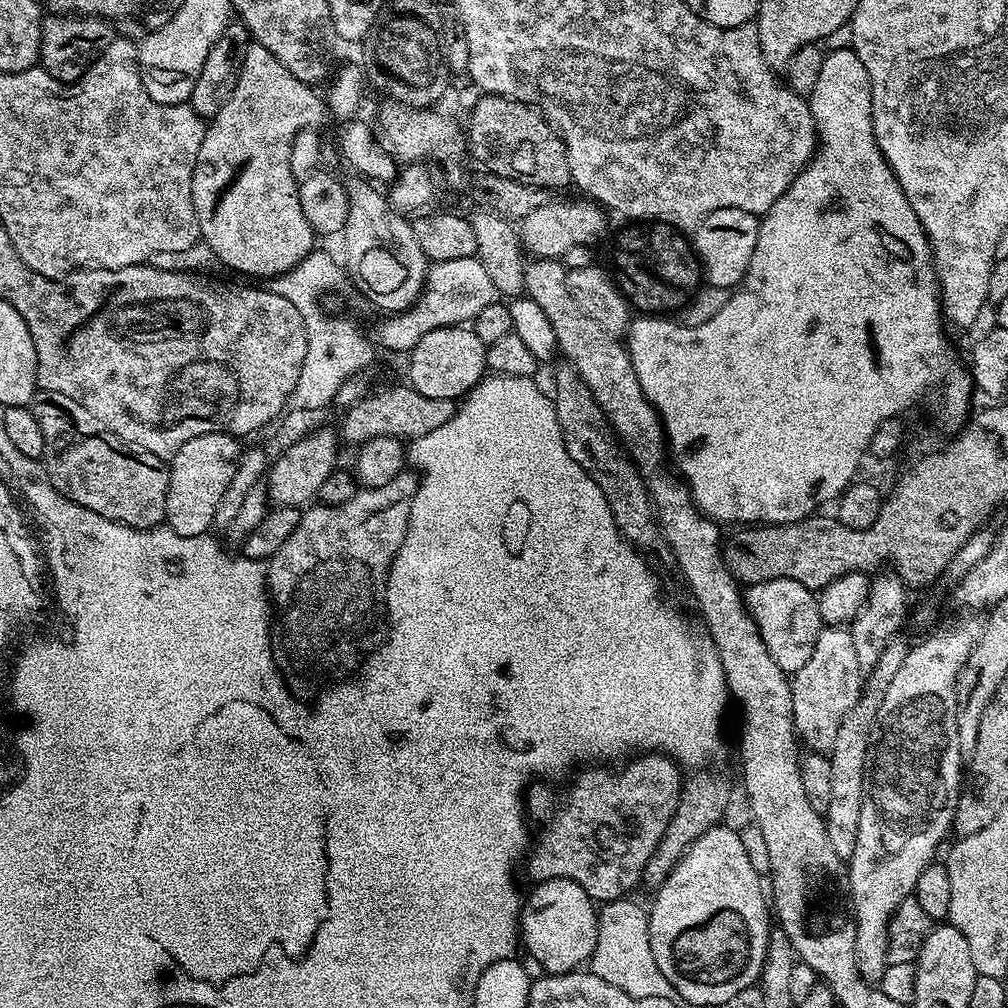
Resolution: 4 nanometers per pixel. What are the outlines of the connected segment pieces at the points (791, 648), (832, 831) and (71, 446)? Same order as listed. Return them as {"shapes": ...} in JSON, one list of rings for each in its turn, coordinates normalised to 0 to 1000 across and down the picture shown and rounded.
{"shapes":[[[[768,573],[764,577],[745,580],[740,587],[740,598],[743,609],[756,629],[756,637],[760,637],[760,645],[764,645],[764,653],[768,653],[768,657],[772,657],[772,661],[776,661],[776,665],[783,669],[795,665],[808,647],[808,639],[815,624],[811,588],[796,581],[796,577],[788,577],[786,573]]],[[[891,630],[883,633],[883,637],[879,637],[879,645],[875,645],[875,653],[871,655],[871,661],[860,668],[854,690],[836,713],[834,723],[831,724],[823,745],[823,800],[819,800],[815,809],[819,827],[823,827],[823,839],[827,839],[827,847],[831,847],[831,851],[838,855],[845,852],[847,839],[851,835],[851,815],[855,812],[855,792],[857,791],[857,767],[861,764],[863,731],[867,726],[869,709],[875,700],[875,692],[879,692],[879,685],[883,682],[884,675],[891,669],[895,657],[899,657],[901,652],[903,639],[897,634],[896,630]]],[[[37,388],[30,404],[38,423],[42,423],[44,465],[63,492],[130,524],[154,524],[164,519],[167,460],[160,453],[117,435],[65,391]]]]}

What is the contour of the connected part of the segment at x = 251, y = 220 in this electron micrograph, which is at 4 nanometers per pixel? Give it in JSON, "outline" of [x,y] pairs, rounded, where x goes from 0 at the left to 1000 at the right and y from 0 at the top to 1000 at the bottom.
{"outline":[[[250,42],[247,43],[246,49],[241,49],[240,59],[238,61],[238,76],[234,78],[232,89],[228,93],[228,97],[224,97],[224,101],[220,105],[220,109],[216,109],[216,113],[209,116],[208,122],[203,126],[202,136],[200,137],[200,145],[196,149],[196,157],[194,164],[190,170],[190,195],[192,196],[192,208],[196,216],[196,224],[201,241],[206,241],[206,246],[223,262],[226,266],[231,266],[234,270],[239,270],[242,274],[264,274],[263,276],[276,275],[283,270],[289,268],[305,256],[306,251],[312,246],[312,231],[308,220],[304,220],[304,212],[300,212],[300,200],[296,196],[296,181],[292,177],[292,173],[288,173],[288,145],[292,141],[292,137],[302,127],[317,125],[321,115],[323,116],[323,103],[316,95],[314,88],[304,81],[296,81],[296,77],[292,77],[292,73],[288,73],[288,69],[284,69],[284,65],[280,65],[280,62],[276,62],[276,58],[272,58],[272,54],[268,54],[268,50],[264,50],[260,45]]]}

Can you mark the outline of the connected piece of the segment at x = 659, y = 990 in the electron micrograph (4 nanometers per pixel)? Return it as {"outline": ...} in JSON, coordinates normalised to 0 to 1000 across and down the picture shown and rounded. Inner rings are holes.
{"outline":[[[627,891],[605,893],[594,902],[593,908],[592,938],[585,951],[585,963],[597,970],[597,974],[605,974],[605,978],[613,978],[613,982],[629,990],[661,990],[674,997],[673,982],[661,974],[661,966],[657,966],[657,962],[653,962],[653,954],[649,954],[640,898],[638,901],[630,897]]]}

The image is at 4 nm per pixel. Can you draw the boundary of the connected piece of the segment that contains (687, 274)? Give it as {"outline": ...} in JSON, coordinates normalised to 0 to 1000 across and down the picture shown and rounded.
{"outline":[[[645,220],[629,222],[613,236],[611,242],[612,285],[623,298],[624,303],[637,312],[663,312],[665,308],[674,309],[694,284],[694,265],[686,241],[676,235],[672,227],[664,222]]]}

